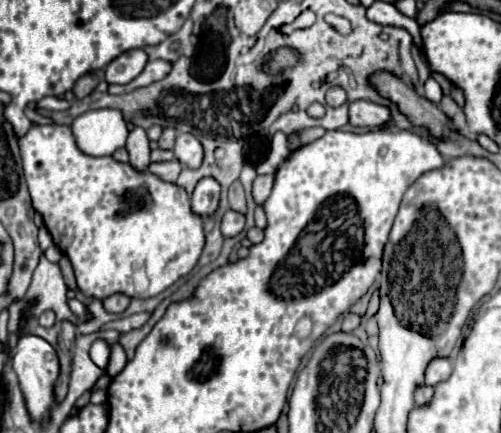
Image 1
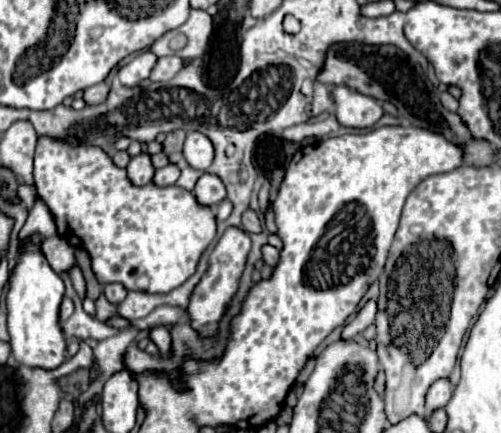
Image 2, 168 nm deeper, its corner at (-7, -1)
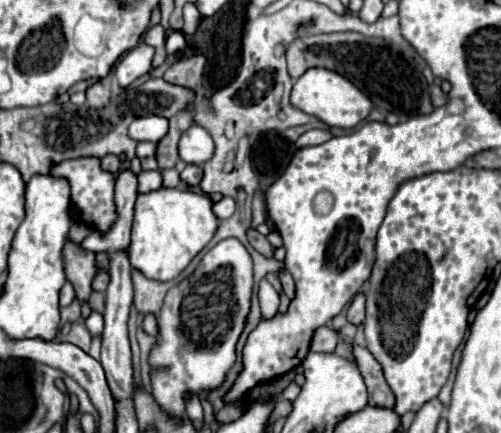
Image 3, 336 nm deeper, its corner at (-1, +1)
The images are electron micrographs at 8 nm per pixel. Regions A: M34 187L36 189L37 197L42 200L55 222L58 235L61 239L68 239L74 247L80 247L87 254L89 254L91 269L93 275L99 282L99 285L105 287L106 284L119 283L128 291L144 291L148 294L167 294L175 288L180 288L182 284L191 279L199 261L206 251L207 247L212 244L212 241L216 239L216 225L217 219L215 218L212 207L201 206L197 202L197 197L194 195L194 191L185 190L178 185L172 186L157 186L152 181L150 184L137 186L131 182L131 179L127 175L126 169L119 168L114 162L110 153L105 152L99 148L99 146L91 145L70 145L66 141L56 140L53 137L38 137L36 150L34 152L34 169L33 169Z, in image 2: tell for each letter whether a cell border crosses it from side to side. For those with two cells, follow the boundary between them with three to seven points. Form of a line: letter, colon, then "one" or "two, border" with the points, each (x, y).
A: one

